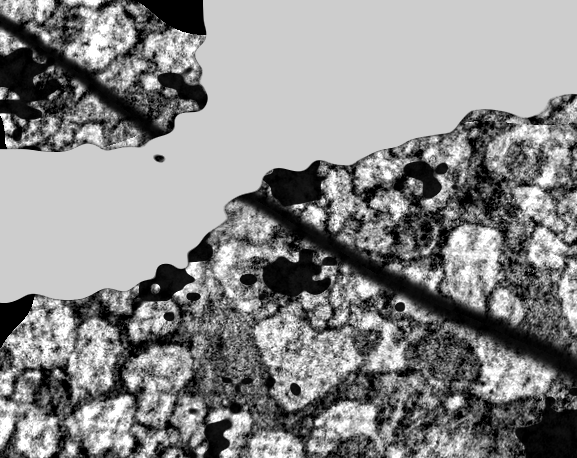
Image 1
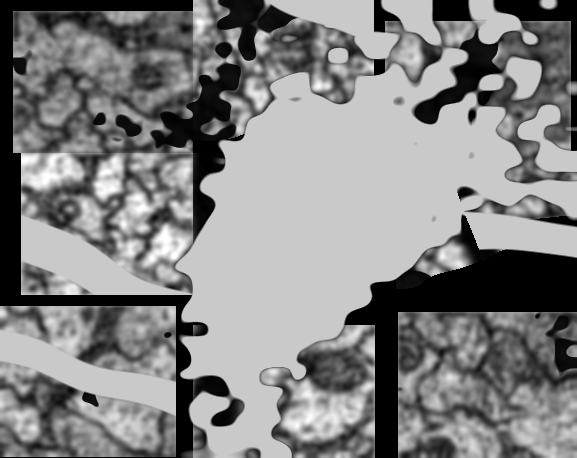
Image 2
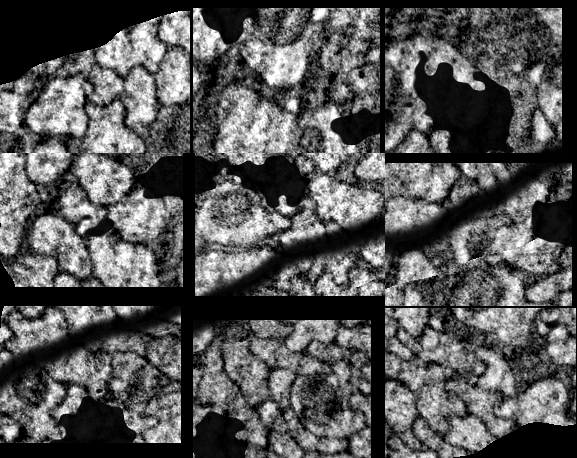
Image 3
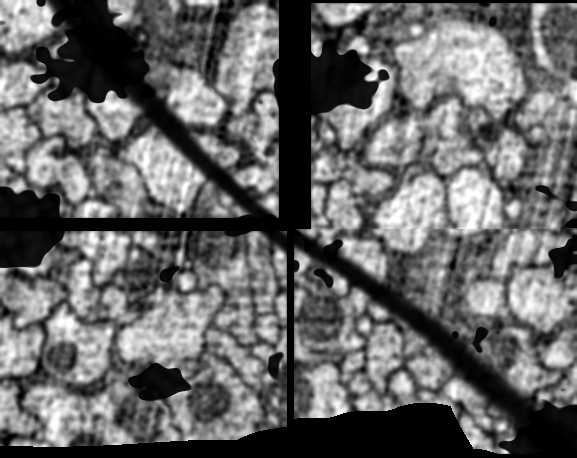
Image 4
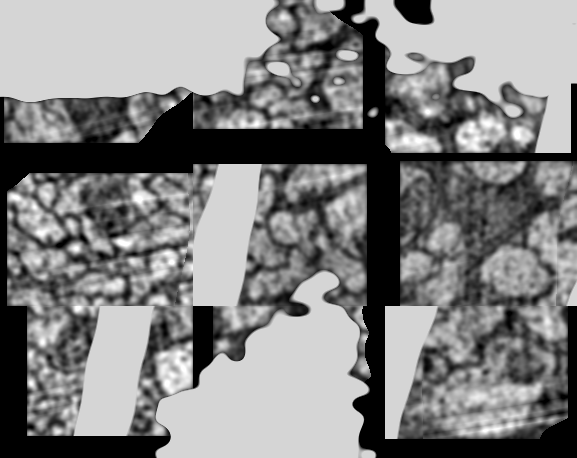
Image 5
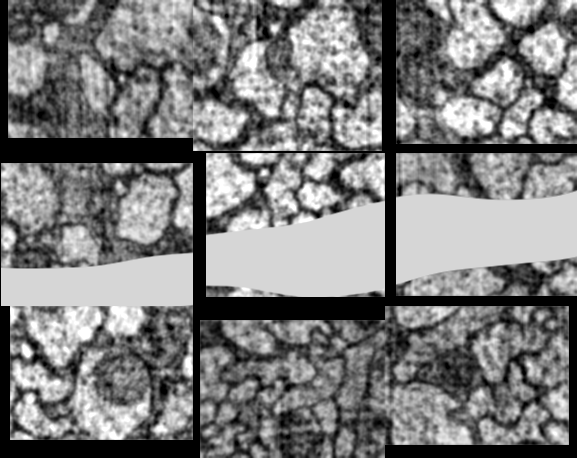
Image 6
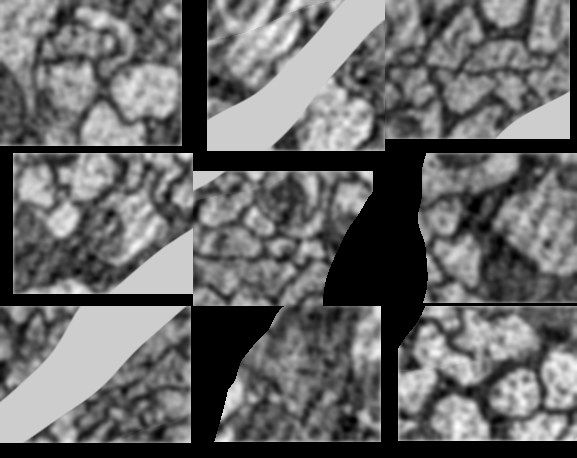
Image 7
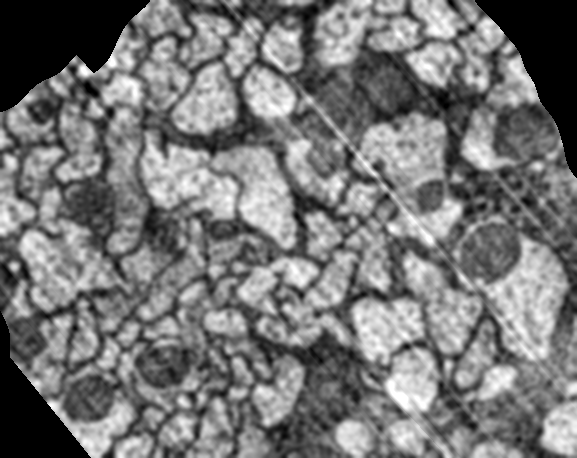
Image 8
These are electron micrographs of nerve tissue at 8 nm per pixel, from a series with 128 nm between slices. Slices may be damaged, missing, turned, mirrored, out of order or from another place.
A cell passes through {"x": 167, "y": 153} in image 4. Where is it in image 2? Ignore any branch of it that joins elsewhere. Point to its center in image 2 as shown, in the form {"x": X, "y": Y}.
{"x": 128, "y": 414}

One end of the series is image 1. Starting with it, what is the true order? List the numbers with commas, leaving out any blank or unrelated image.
1, 2, 3, 7, 8, 6, 5, 4

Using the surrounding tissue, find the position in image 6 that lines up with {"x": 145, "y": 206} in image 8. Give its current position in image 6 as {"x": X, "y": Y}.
{"x": 418, "y": 337}

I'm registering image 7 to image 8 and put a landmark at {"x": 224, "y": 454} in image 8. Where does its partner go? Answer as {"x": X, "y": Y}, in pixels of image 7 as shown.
{"x": 173, "y": 356}

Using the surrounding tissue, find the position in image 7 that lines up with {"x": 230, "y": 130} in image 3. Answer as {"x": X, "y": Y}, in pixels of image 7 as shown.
{"x": 532, "y": 245}

